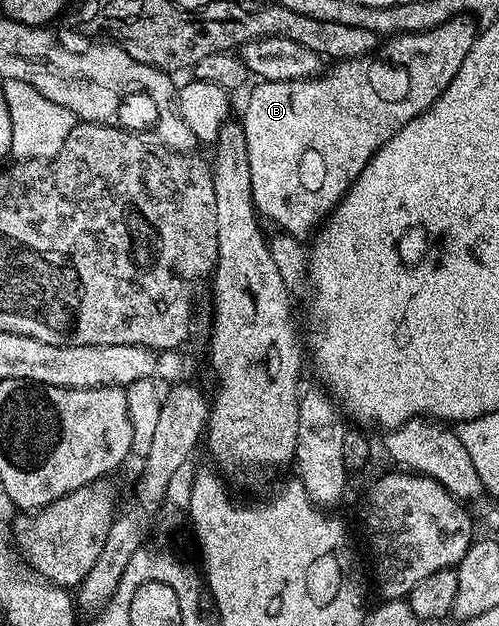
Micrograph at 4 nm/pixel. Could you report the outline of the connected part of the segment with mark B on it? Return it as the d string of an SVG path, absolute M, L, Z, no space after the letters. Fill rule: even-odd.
M457 16L429 30L419 30L417 34L397 34L389 37L385 41L388 43L385 46L383 43L375 52L361 58L346 58L337 61L333 65L336 66L333 70L331 67L318 78L286 80L285 82L257 81L255 83L257 86L254 87L255 85L253 85L247 91L247 94L249 93L248 103L244 106L244 118L242 117L242 125L246 132L246 152L250 160L252 199L257 211L265 219L268 217L270 221L277 222L283 233L291 234L292 237L301 240L311 239L317 233L321 223L327 219L328 215L335 210L336 205L346 196L346 192L354 184L354 180L358 180L362 168L366 168L366 164L376 155L378 148L382 148L382 144L386 144L386 140L398 136L398 132L402 132L402 128L406 128L406 124L410 124L410 120L414 120L422 112L429 110L434 104L434 100L438 100L438 96L442 96L442 92L446 92L450 80L454 80L454 76L458 76L458 68L462 68L462 60L466 60L466 52L470 52L470 48L476 43L477 33L477 23L471 17Z

